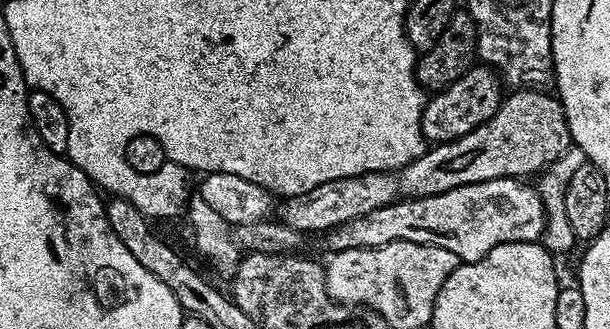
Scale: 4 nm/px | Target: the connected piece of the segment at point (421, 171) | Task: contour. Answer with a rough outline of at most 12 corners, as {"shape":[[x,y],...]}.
{"shape":[[555,94],[498,113],[399,171],[326,181],[279,204],[326,233],[400,199],[535,176],[572,143]]}

